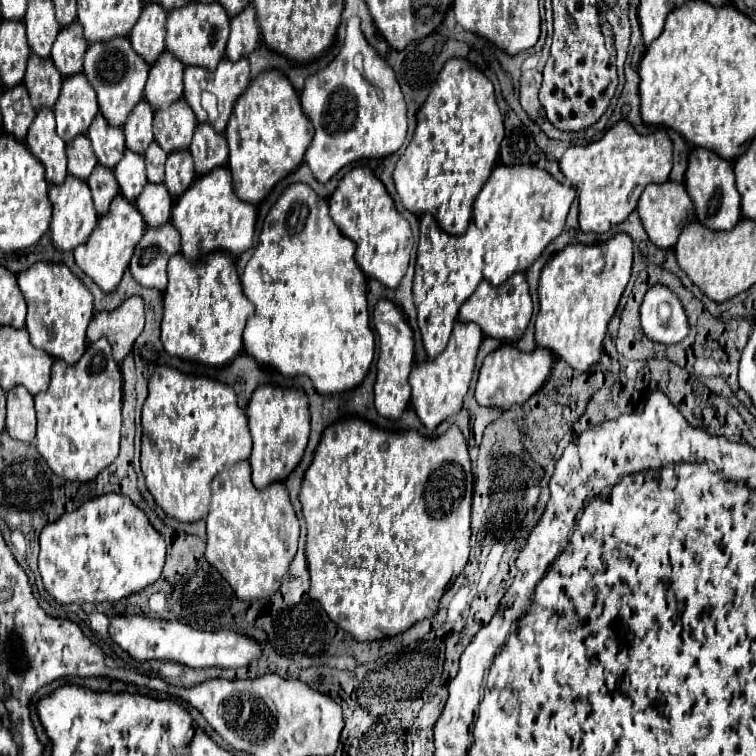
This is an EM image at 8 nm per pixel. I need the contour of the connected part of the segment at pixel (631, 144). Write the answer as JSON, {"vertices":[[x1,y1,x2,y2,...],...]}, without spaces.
{"vertices":[[619,122,611,130,607,130,601,140,591,142,587,146,571,146,559,160,559,166,565,178,577,188,581,230,603,234,611,226,623,222,637,208,637,200,647,184,665,182,669,178,673,166,673,144,665,130,657,130,653,134,637,134,629,122]]}

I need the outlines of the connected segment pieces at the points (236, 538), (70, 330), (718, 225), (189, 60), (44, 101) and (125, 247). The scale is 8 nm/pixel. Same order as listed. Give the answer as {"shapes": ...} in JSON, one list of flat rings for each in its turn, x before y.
{"shapes":[[[237,462,229,470,219,472,211,482,213,498,211,498,211,512,207,516,207,562,217,568,217,572,229,582,235,596,239,600,259,600,269,598,281,586,281,578,287,574,289,564,297,552,299,540,299,520,291,508,287,488,281,482,267,486,265,490,257,490,251,484,251,468,249,462]],[[37,262,21,272,17,280,27,302,25,328,33,346,47,350,53,358,61,358,67,364,77,364,87,348,85,330,93,318,93,294,65,264]],[[693,148,689,154,689,168,685,172,685,188,693,200,697,220,709,230,733,230,741,220,741,196,735,188,733,166,711,150]],[[191,2,187,6,175,8,169,12,167,18,167,50,181,58,185,66,205,66,213,70,221,58,225,58,225,46,229,36,229,16,219,2,211,4,197,4]],[[31,54,23,84,29,92,29,98,35,110,43,106,47,108,55,106,61,92,61,82,63,82,63,76,57,72,51,58,41,58,37,54]],[[117,196,113,202,111,202,111,208,105,216,99,216,97,220,97,226,89,238,89,242,85,246,79,246,75,248,75,264,87,274,93,278,93,282,103,290,103,292,113,292,121,278,123,278,123,272,127,270,129,266,129,260,133,256,133,250,137,246,137,242,143,238,145,234,145,222,141,218,141,214,137,212,137,208,127,202,125,198]]]}

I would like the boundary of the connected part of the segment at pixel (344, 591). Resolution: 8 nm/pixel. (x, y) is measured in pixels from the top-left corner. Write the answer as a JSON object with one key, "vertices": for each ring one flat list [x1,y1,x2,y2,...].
{"vertices":[[345,418,329,426,317,446,315,458,305,472,303,486,299,500,303,504,303,518,307,522,307,562,309,562,309,574,311,574,311,590,309,596,317,600,327,616,345,632,349,632,355,640,381,640,391,638,407,628,411,628,415,622,435,616,437,606,445,590,449,588,451,580,455,580,461,570,467,564,469,558,469,524,471,524,471,498,473,498,473,474,471,474,471,462,467,452,467,442,457,426,451,426,443,436,439,438,425,438,415,430,407,432,389,432,375,428,373,424,361,420,361,418]]}

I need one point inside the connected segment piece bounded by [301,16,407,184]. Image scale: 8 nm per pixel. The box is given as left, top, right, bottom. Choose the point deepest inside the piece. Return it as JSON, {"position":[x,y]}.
{"position":[352,119]}

